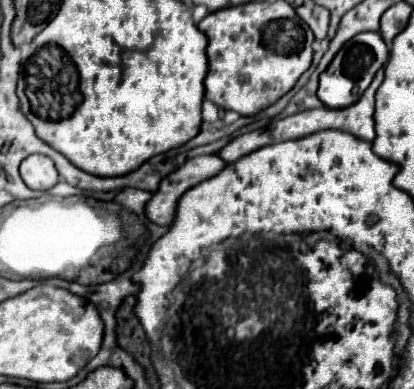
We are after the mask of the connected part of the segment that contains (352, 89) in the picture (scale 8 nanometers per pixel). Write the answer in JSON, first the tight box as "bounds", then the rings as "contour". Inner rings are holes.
{"bounds":[319,32,389,108],"contour":[[[361,32],[349,42],[343,44],[343,48],[335,54],[327,70],[319,76],[319,100],[329,108],[343,108],[351,106],[351,102],[357,102],[363,96],[363,90],[371,84],[375,72],[387,62],[389,50],[381,38],[379,32]]]}

